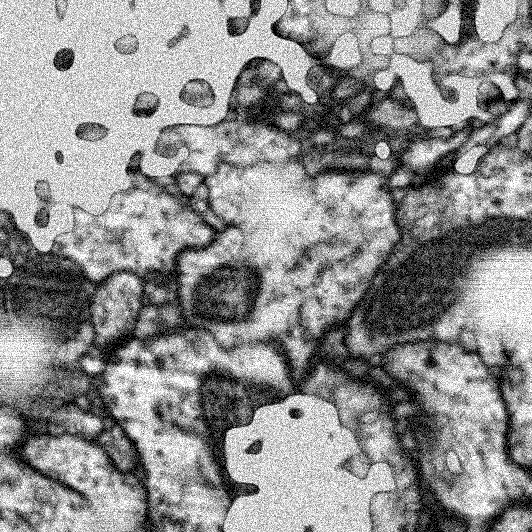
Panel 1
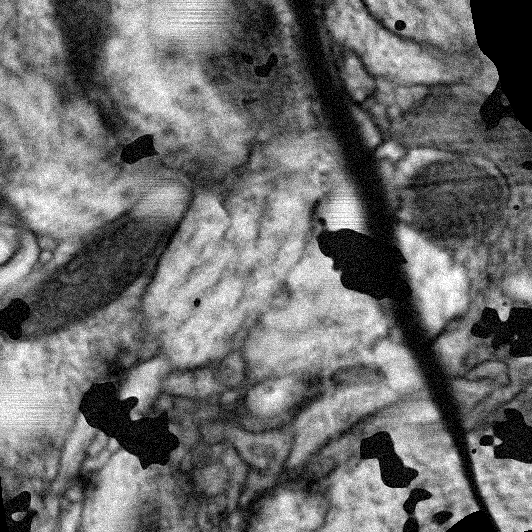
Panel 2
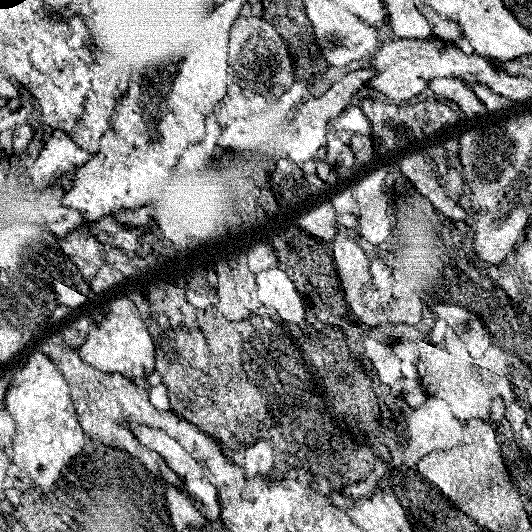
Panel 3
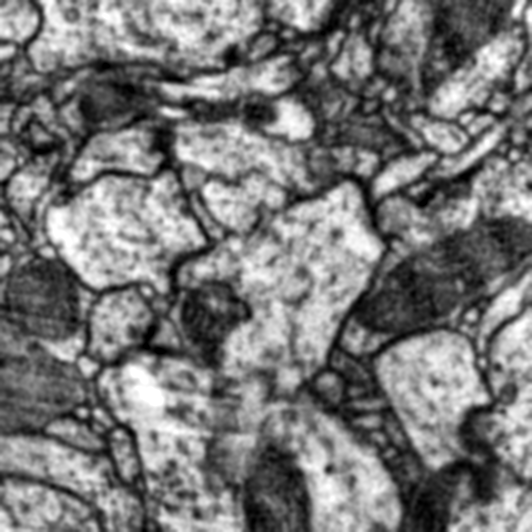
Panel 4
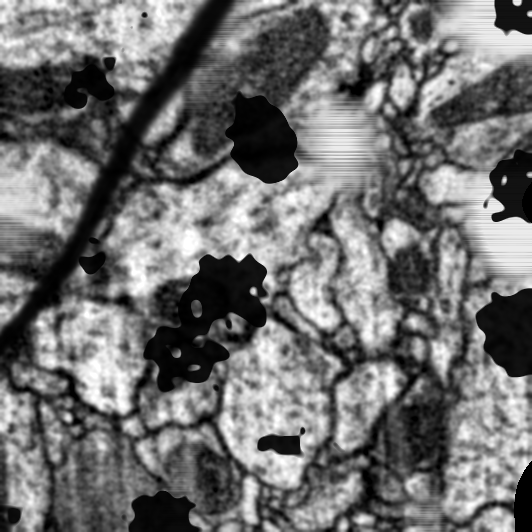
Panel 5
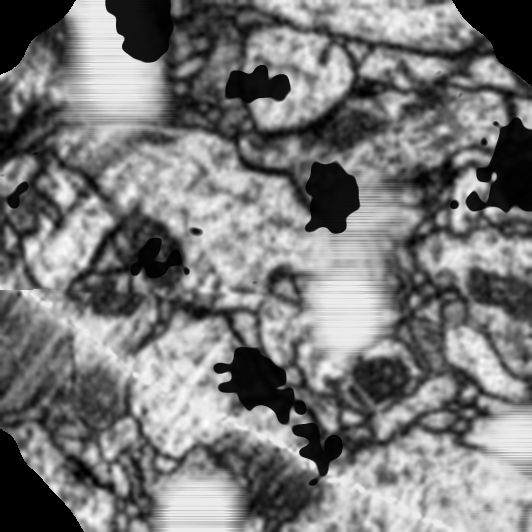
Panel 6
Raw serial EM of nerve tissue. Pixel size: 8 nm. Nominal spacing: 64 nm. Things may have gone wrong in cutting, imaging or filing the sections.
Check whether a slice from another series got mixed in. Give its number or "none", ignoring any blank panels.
3

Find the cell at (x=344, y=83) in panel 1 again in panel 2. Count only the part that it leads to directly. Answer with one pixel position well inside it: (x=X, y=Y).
(x=214, y=453)

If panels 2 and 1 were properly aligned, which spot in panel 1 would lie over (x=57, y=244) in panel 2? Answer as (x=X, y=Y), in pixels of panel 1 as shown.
(x=458, y=331)

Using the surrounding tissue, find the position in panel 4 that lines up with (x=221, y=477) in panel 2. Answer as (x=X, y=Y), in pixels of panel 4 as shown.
(x=357, y=62)

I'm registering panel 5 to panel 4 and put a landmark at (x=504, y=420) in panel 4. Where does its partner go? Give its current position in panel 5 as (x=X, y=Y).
(x=151, y=45)

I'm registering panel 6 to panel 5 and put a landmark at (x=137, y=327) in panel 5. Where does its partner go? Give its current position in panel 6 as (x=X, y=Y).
(x=110, y=238)

